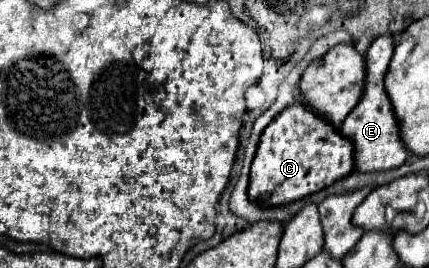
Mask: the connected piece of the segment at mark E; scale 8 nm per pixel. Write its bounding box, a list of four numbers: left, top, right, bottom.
[339,35,409,173]

